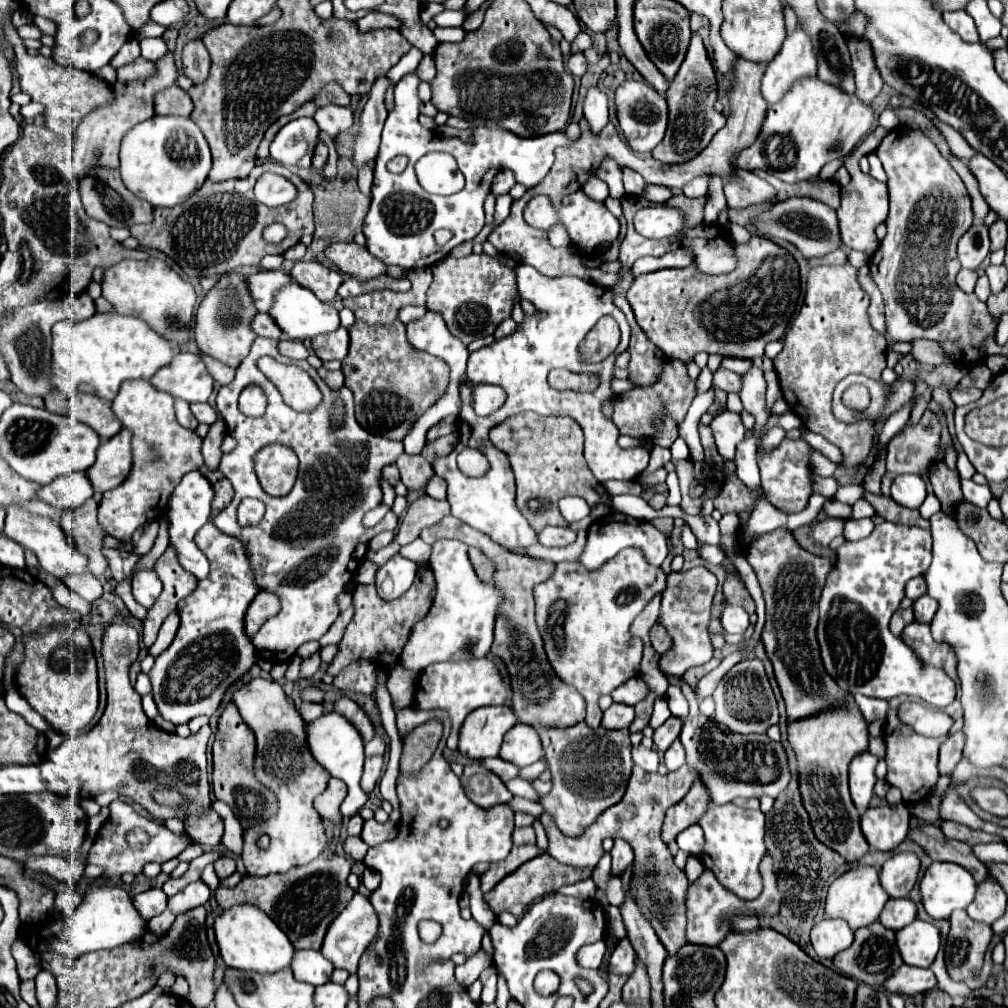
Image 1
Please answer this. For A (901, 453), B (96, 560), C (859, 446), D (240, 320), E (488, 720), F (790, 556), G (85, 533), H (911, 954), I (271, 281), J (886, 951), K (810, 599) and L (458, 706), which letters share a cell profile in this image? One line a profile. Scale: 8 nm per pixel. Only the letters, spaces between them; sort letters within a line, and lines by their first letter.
A
B G
C
D
E
F K
H
I
J
L

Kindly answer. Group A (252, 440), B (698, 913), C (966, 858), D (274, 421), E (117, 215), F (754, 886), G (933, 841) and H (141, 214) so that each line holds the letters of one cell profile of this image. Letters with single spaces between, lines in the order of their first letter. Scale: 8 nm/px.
A D
B
C G
E H
F

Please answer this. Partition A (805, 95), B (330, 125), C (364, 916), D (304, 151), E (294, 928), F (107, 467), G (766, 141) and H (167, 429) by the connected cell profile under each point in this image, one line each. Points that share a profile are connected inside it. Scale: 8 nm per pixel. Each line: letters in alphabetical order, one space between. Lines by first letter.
A G
B
C
D
E
F
H

